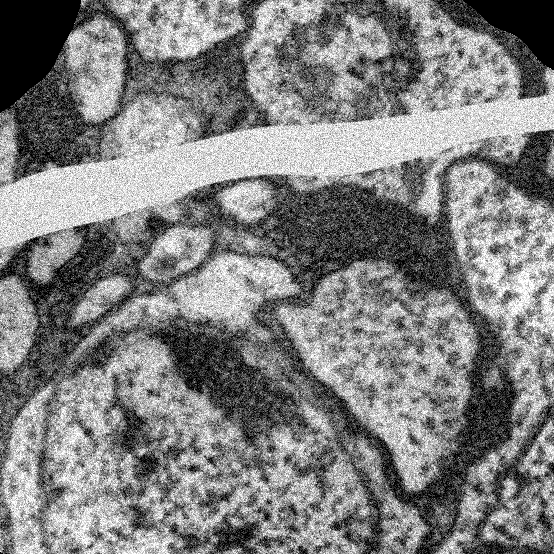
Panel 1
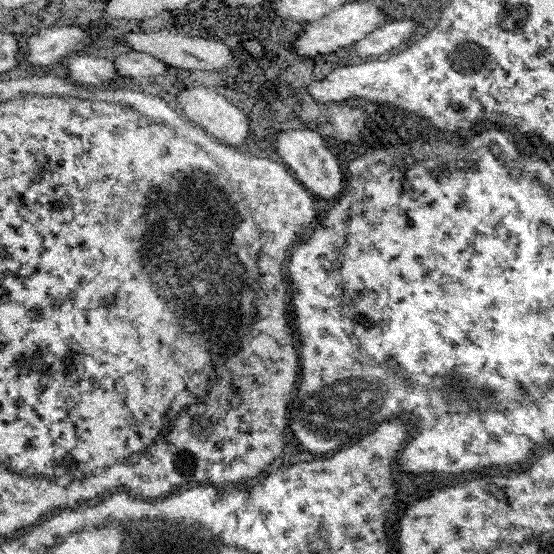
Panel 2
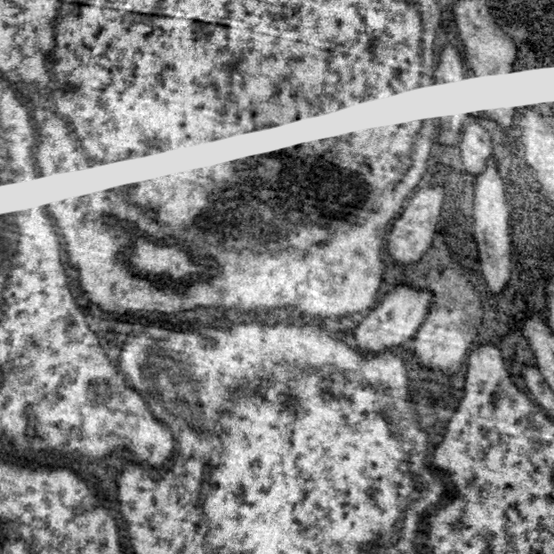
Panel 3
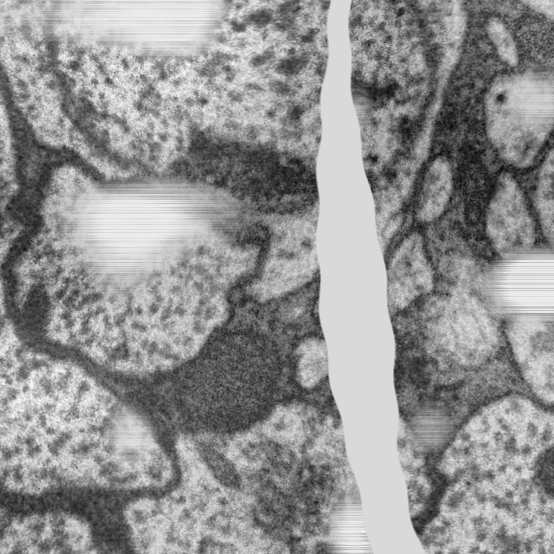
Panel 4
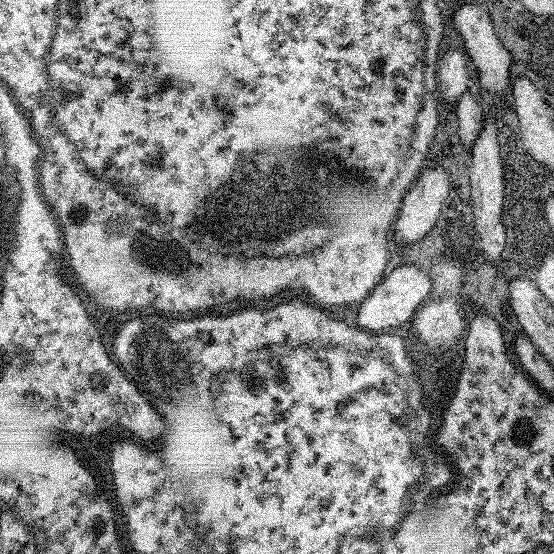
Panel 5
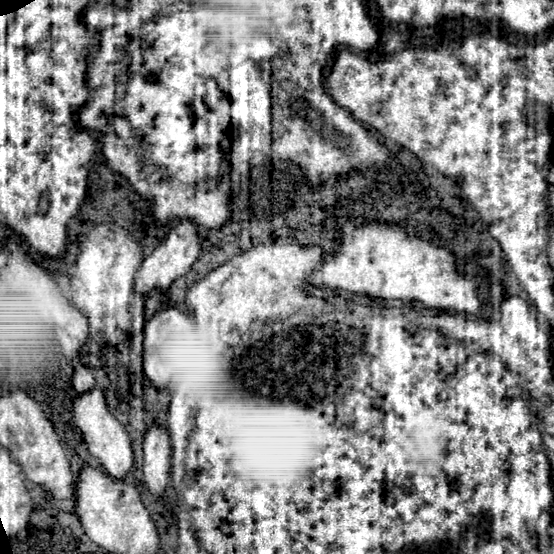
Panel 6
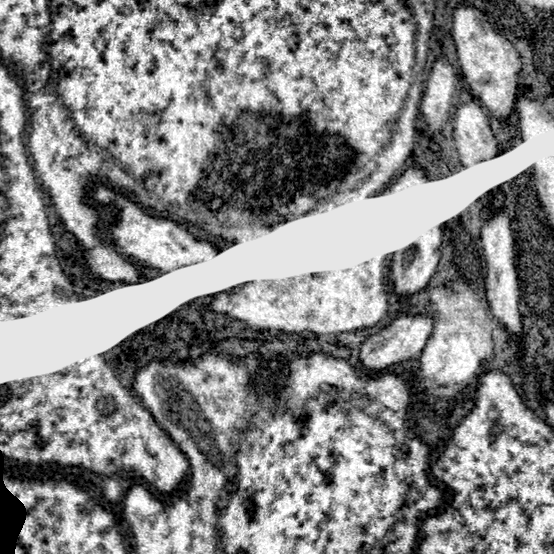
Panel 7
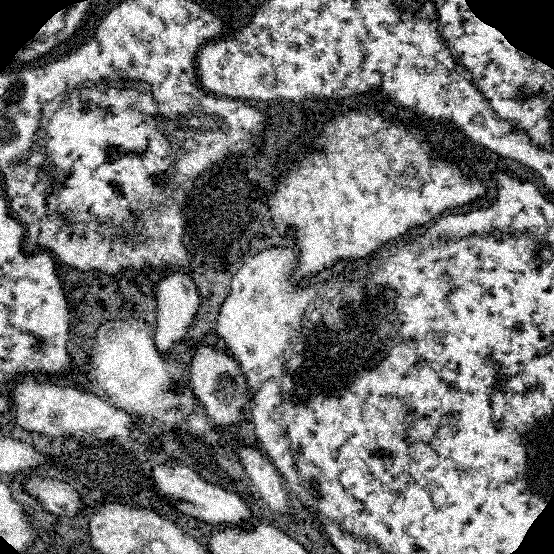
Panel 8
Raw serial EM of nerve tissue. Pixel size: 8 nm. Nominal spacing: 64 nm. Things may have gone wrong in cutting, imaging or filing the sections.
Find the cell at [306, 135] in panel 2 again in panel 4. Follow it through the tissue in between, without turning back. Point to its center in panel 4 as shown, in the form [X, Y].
[313, 363]

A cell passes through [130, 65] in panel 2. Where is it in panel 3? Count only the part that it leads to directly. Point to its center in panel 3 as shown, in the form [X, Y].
[477, 147]

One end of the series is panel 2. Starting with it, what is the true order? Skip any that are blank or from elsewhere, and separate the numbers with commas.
2, 5, 3, 7, 6, 8, 1, 4

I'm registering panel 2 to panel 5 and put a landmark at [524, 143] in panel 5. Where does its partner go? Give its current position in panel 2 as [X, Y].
[182, 12]

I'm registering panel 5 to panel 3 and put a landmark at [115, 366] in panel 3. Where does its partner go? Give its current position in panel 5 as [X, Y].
[114, 359]

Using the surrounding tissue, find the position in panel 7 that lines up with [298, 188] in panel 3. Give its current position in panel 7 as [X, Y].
[286, 156]

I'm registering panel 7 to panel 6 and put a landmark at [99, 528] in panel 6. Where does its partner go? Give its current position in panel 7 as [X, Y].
[509, 67]

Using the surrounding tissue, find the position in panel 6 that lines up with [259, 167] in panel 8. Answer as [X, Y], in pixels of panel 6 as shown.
[322, 175]

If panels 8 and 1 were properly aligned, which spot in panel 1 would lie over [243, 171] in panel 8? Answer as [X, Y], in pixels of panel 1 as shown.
[378, 241]

